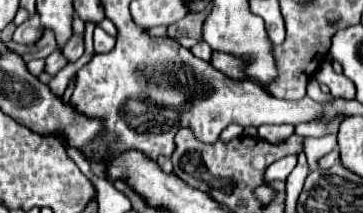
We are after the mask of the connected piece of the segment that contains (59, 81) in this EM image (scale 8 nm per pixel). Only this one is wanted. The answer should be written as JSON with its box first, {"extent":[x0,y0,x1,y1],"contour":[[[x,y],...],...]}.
{"extent":[49,60,83,96],"contour":[[[79,60],[79,64],[65,66],[61,72],[57,72],[57,74],[51,78],[51,82],[49,82],[49,88],[51,88],[51,92],[53,92],[55,96],[63,96],[63,92],[65,92],[65,88],[67,88],[67,82],[69,82],[71,74],[73,74],[73,72],[77,72],[81,64],[83,64],[83,60]]]}

